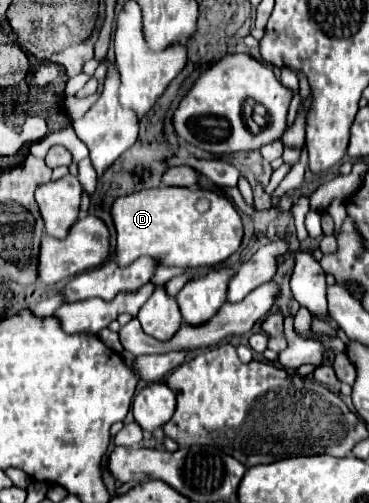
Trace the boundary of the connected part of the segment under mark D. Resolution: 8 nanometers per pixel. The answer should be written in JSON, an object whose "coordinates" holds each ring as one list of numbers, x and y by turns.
{"coordinates":[[159,186,117,200,111,208,117,230,117,264,131,264,141,256,157,256,163,266,217,266,233,256,243,242,241,212,221,192]]}

